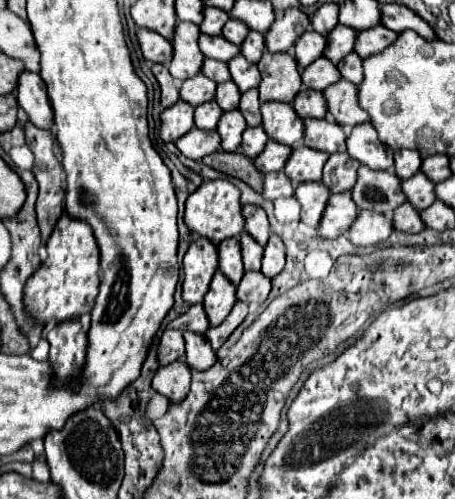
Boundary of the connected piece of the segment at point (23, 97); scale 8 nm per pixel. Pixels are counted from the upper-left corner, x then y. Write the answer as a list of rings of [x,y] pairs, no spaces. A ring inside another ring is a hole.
[[[25,71],[19,77],[17,101],[35,127],[41,127],[47,131],[53,129],[53,105],[49,103],[45,81],[39,75]]]

